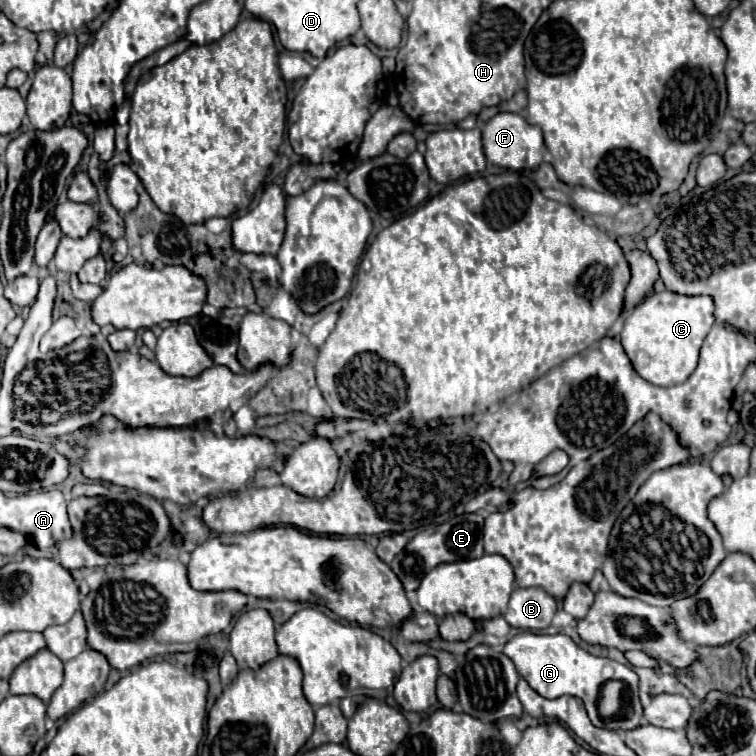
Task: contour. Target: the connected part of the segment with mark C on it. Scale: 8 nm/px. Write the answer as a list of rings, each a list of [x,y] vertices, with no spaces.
[[[670,290],[650,294],[624,320],[622,346],[634,370],[656,386],[686,382],[698,366],[706,334],[714,324],[714,300],[710,296],[682,296]]]

